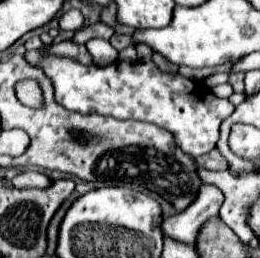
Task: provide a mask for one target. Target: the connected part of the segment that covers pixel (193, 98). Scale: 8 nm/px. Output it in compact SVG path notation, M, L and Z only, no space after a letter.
M45 49L39 51L27 51L25 61L33 67L43 69L43 73L51 79L53 89L55 89L55 101L63 105L69 111L79 111L79 113L99 113L99 115L111 115L115 119L135 119L135 121L145 121L159 125L161 129L167 129L173 137L175 143L191 157L199 157L215 149L219 141L219 125L223 119L227 119L233 113L233 105L227 99L215 97L203 83L191 81L181 77L179 73L163 73L153 61L115 61L111 65L99 67L99 65L83 65L75 59L69 57L55 57L47 53Z

